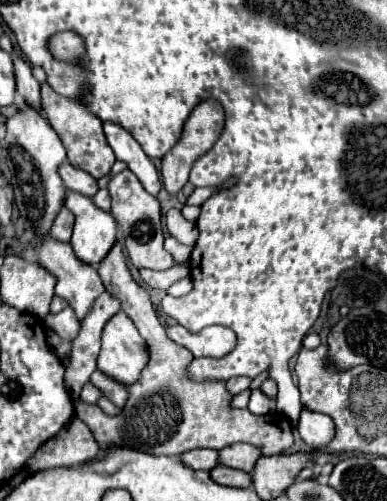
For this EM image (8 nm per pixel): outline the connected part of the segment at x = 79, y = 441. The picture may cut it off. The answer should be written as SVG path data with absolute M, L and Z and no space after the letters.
M73 417L51 441L39 447L39 451L29 459L31 471L43 471L51 467L75 467L93 459L99 453L99 445L93 439L89 427Z

